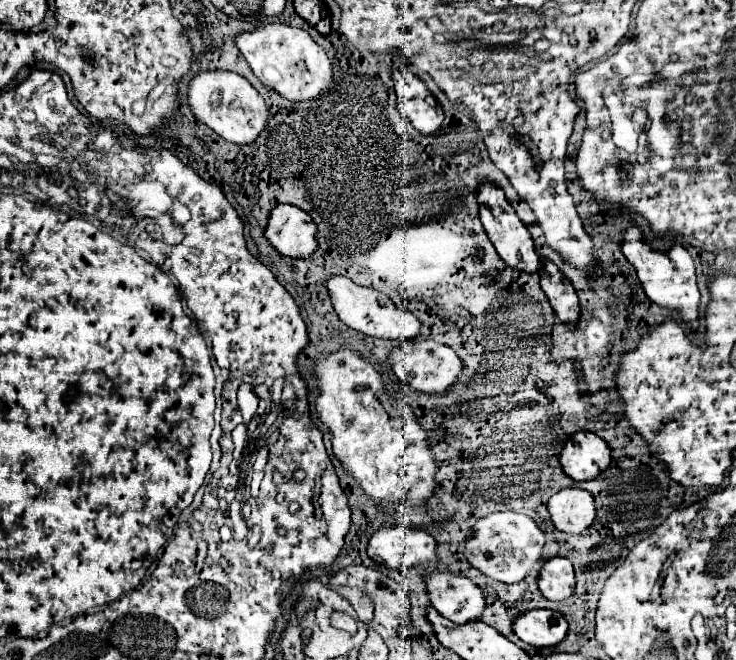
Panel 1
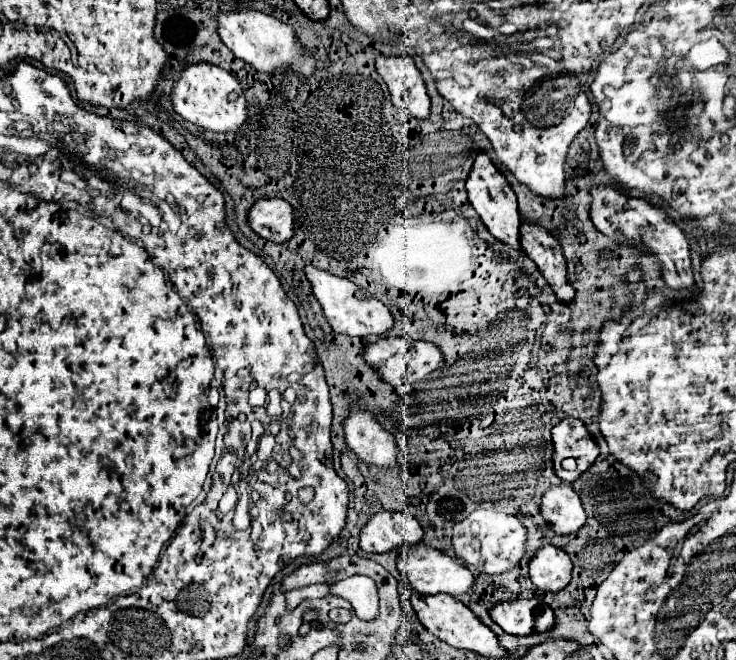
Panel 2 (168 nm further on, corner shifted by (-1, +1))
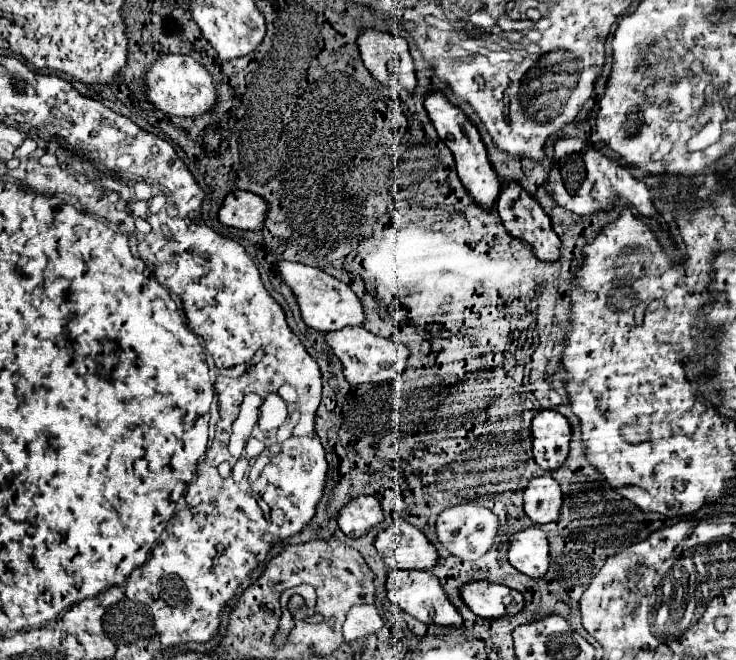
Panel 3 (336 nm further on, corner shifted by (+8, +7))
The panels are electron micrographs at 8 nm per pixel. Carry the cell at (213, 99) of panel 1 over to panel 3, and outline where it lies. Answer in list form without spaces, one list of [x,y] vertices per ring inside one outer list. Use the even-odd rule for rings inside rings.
[[[163,54],[145,74],[145,98],[161,112],[173,116],[201,116],[217,104],[217,90],[209,72],[195,62],[191,56],[183,54]]]

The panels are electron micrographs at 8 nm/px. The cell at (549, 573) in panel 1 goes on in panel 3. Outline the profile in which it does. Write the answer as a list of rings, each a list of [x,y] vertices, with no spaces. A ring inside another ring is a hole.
[[[525,528],[509,538],[509,562],[519,572],[539,578],[549,568],[547,536],[539,528]]]

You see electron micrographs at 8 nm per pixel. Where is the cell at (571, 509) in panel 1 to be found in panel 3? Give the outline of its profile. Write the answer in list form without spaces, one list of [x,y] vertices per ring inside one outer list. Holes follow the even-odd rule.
[[[539,476],[529,480],[523,492],[523,510],[535,524],[547,524],[559,518],[561,512],[561,488],[551,476]]]

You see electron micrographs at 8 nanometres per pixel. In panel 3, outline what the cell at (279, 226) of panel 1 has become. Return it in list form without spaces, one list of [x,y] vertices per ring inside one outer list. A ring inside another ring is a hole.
[[[233,190],[225,196],[219,208],[219,222],[239,230],[261,230],[267,212],[267,202],[245,190]]]

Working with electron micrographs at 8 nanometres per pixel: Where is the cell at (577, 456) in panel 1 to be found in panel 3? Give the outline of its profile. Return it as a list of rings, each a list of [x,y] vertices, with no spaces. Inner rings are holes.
[[[543,410],[531,420],[533,438],[533,458],[545,468],[559,468],[569,454],[571,426],[565,416],[555,410]]]

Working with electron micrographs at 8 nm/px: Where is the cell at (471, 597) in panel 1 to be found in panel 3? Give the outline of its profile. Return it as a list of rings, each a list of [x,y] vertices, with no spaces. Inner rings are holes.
[[[405,520],[383,528],[375,538],[375,548],[389,568],[431,572],[439,562],[435,546]]]

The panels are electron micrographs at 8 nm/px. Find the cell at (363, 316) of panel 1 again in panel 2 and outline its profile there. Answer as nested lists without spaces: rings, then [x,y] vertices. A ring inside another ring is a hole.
[[[306,266],[304,272],[306,272],[306,276],[312,284],[312,292],[314,292],[316,300],[320,302],[320,306],[324,310],[324,316],[330,322],[334,332],[366,338],[366,336],[382,336],[394,326],[394,316],[390,314],[390,310],[378,298],[368,296],[366,290],[358,288],[348,278],[332,276],[330,272],[324,272],[316,266]]]

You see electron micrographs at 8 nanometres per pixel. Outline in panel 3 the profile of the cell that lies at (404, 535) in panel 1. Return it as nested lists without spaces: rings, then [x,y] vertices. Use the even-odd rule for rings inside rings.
[[[357,496],[351,498],[339,512],[337,524],[349,538],[363,536],[371,526],[379,524],[383,520],[383,510],[379,506],[379,500],[373,496]]]

